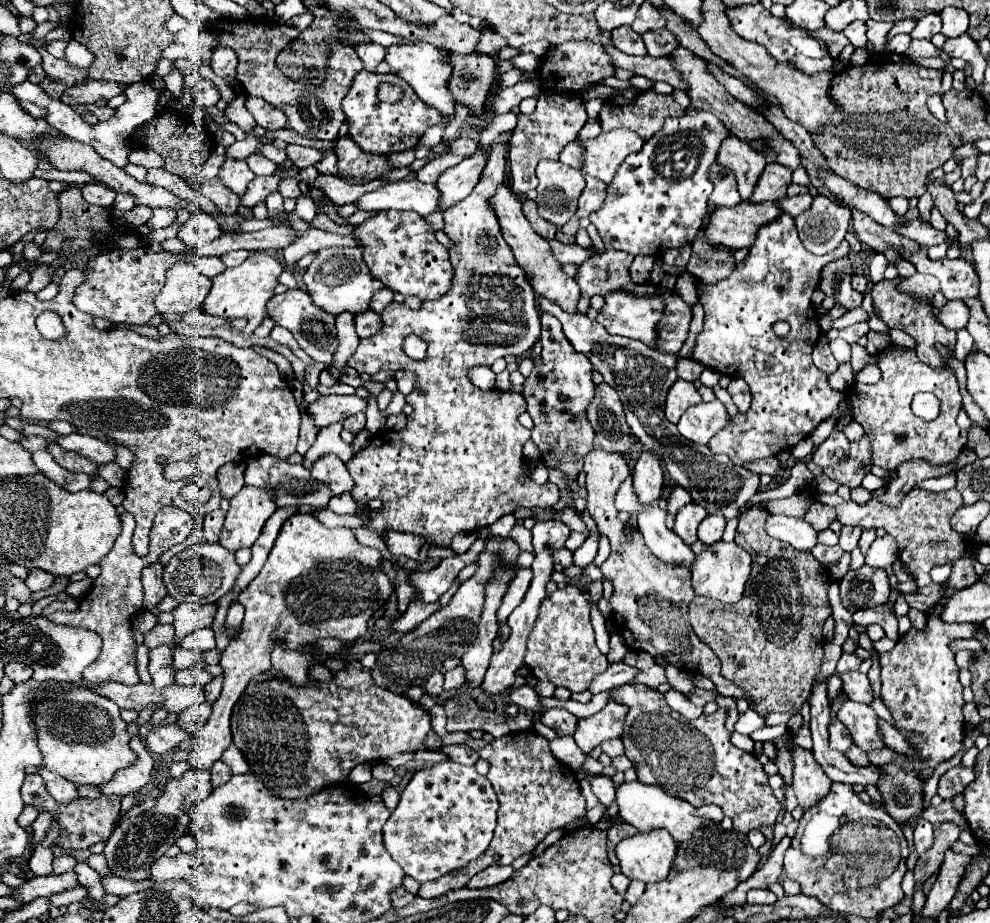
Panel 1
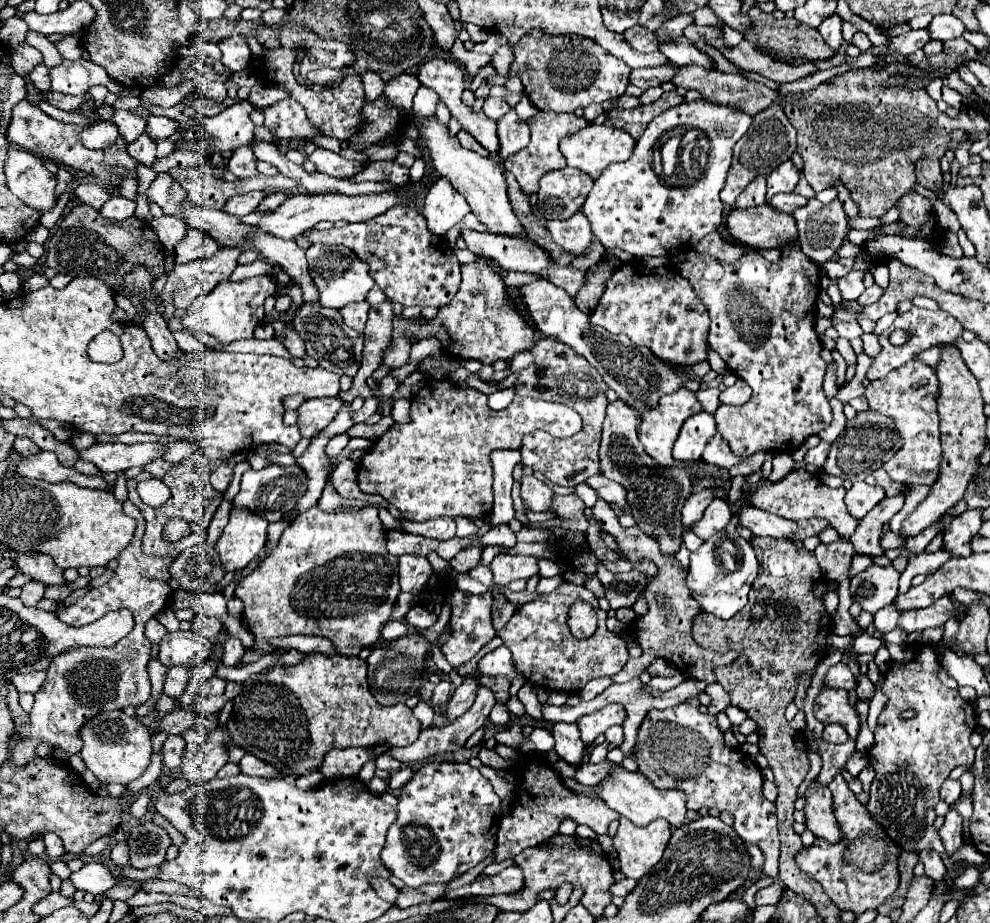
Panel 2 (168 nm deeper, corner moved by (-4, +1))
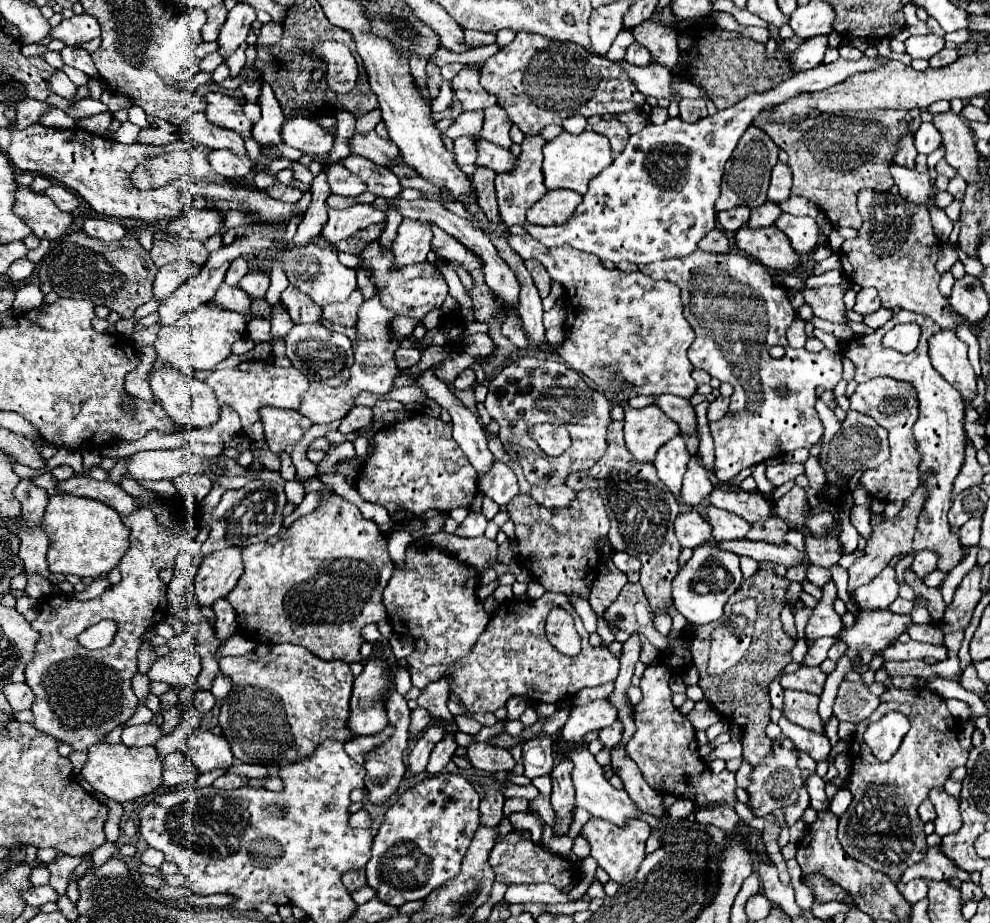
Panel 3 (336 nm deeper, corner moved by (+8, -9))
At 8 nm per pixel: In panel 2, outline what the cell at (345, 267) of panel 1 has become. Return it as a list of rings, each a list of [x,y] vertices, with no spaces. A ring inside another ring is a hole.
[[[313,244],[307,250],[309,260],[309,274],[315,280],[319,288],[319,304],[327,308],[343,308],[349,302],[361,302],[365,300],[367,292],[373,288],[373,278],[369,276],[369,266],[361,262],[355,252],[349,252],[349,248],[337,248],[327,244]]]

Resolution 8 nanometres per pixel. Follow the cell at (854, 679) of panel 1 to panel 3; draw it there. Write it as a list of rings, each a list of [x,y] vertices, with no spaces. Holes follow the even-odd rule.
[[[801,666],[797,672],[781,676],[781,686],[791,688],[791,690],[803,690],[809,694],[821,694],[825,680],[827,680],[827,674],[821,672],[819,666],[815,668]]]

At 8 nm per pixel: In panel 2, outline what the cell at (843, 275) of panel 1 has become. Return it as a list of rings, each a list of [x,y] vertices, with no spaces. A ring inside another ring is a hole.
[[[875,284],[875,286],[871,286],[871,288],[867,288],[867,290],[863,292],[863,296],[859,298],[859,304],[861,304],[861,306],[869,306],[869,304],[877,302],[877,300],[881,298],[881,294],[883,294],[883,288],[879,288],[879,286]]]

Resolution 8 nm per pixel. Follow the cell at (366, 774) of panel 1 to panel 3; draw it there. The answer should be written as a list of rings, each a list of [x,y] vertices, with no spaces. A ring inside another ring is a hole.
[[[387,726],[383,732],[379,732],[379,734],[375,734],[375,736],[357,736],[353,742],[347,742],[347,744],[345,744],[345,752],[347,752],[353,760],[357,760],[357,762],[363,766],[365,756],[367,756],[371,750],[375,750],[377,746],[385,744],[385,742],[393,736],[393,732],[395,732],[395,728],[393,728],[393,726]]]

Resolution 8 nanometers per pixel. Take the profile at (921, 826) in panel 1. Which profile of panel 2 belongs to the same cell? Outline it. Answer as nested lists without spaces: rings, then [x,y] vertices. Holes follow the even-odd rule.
[[[921,852],[919,860],[925,864],[925,876],[929,876],[933,882],[941,882],[947,878],[947,868],[941,862],[941,858],[937,856],[937,852]]]

